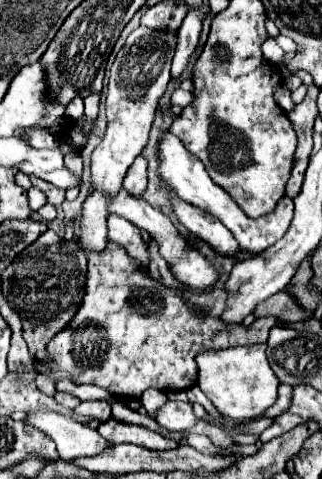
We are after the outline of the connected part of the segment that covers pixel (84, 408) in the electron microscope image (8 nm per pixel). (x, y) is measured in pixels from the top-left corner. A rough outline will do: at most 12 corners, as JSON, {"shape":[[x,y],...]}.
{"shape":[[105,399],[83,401],[77,409],[81,415],[95,419],[111,417],[111,403]]}

